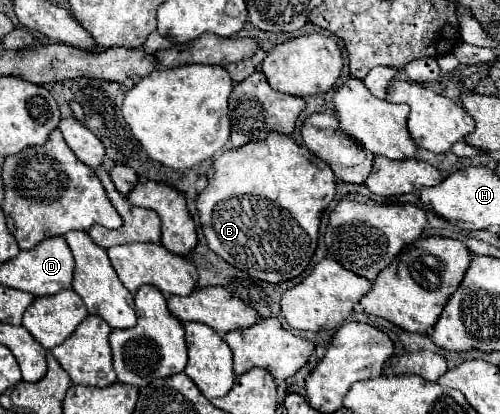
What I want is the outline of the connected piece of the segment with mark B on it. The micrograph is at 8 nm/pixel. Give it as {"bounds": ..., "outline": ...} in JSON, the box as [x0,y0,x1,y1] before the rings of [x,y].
{"bounds":[196,133,336,283],"outline":[[[270,133],[264,141],[250,141],[240,149],[218,155],[208,171],[208,187],[198,195],[196,207],[200,221],[204,221],[206,243],[216,255],[254,279],[280,283],[306,271],[318,245],[320,215],[334,201],[334,195],[336,179],[324,161],[296,145],[288,135]]]}

